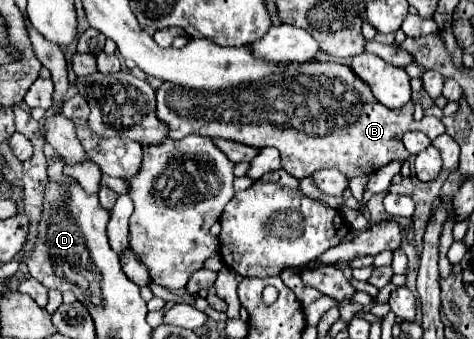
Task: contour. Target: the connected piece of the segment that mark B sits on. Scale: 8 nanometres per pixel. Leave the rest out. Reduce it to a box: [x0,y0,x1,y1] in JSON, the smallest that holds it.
[157,62,445,180]

